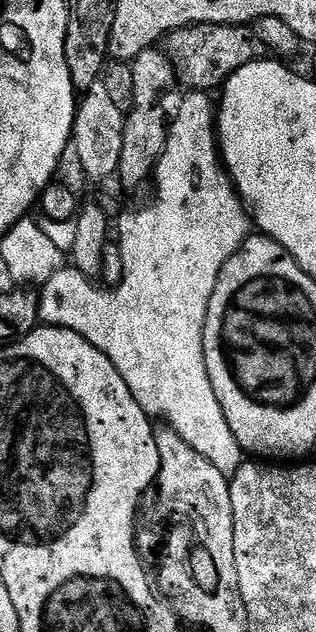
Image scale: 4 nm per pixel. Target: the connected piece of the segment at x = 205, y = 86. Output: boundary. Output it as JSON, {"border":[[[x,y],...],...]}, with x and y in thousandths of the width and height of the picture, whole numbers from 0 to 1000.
{"border":[[[788,40],[579,41],[547,49],[535,63],[560,123],[579,138],[620,146],[665,146],[677,138],[699,138],[753,108],[832,93],[848,82],[807,46]]]}

